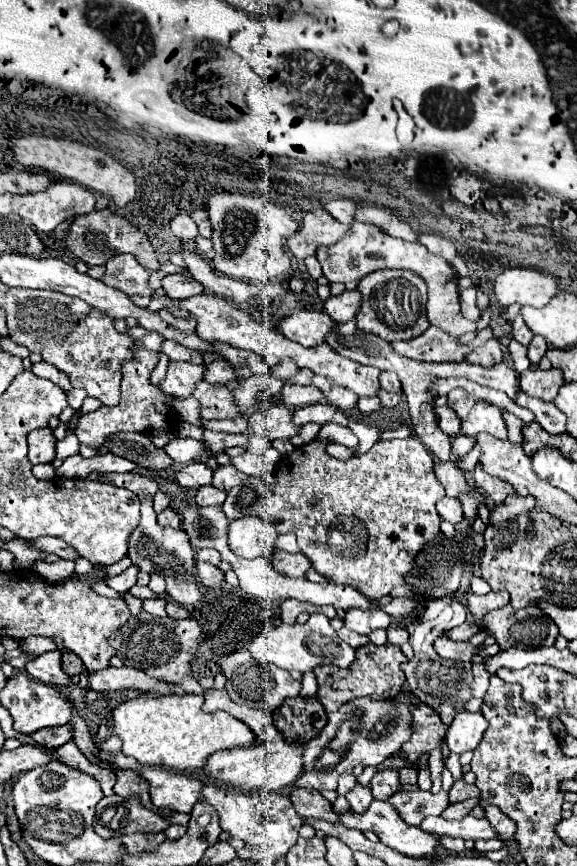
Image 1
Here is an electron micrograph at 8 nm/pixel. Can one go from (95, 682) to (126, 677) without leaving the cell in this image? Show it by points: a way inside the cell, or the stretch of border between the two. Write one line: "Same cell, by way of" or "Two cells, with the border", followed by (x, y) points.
Same cell, by way of (110, 677)

